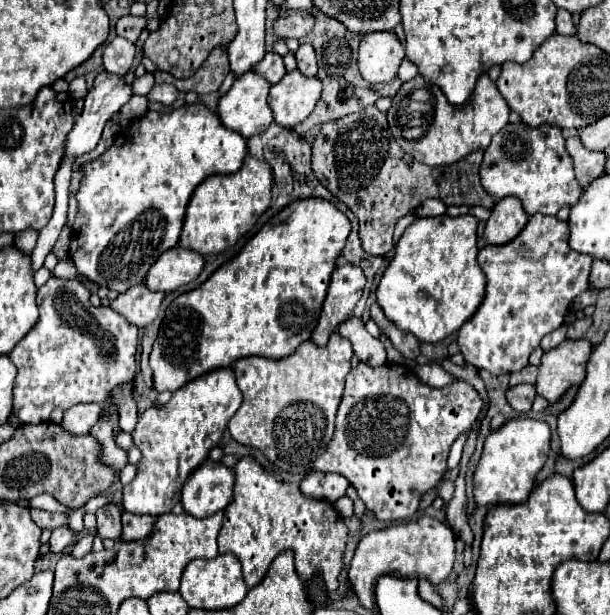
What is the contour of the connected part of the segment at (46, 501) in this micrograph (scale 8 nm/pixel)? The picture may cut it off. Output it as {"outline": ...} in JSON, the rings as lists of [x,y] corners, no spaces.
{"outline":[[[40,494],[40,496],[32,498],[30,506],[38,506],[38,508],[44,508],[44,510],[60,510],[60,512],[66,512],[66,514],[70,512],[70,508],[66,508],[64,504],[54,500],[54,496],[50,496],[50,494]]]}

